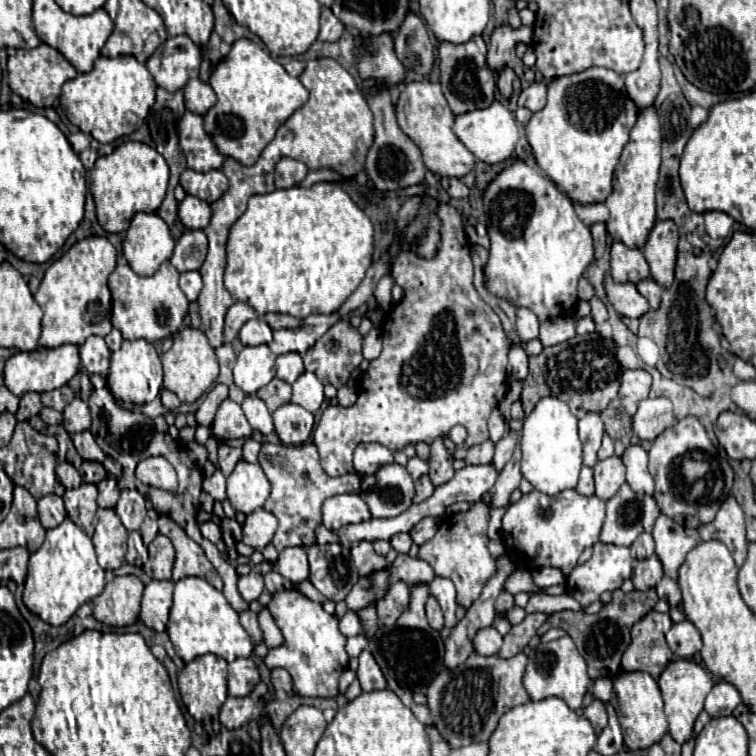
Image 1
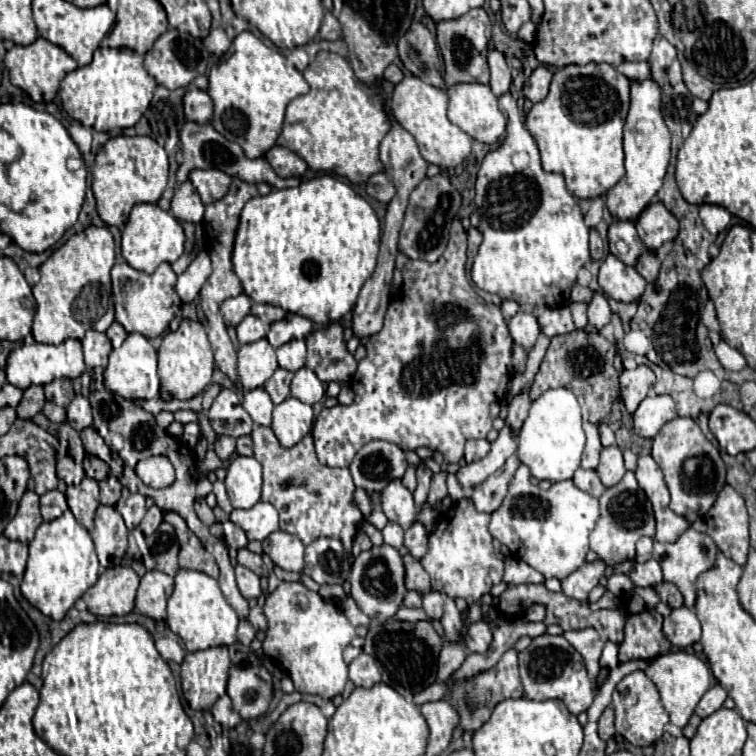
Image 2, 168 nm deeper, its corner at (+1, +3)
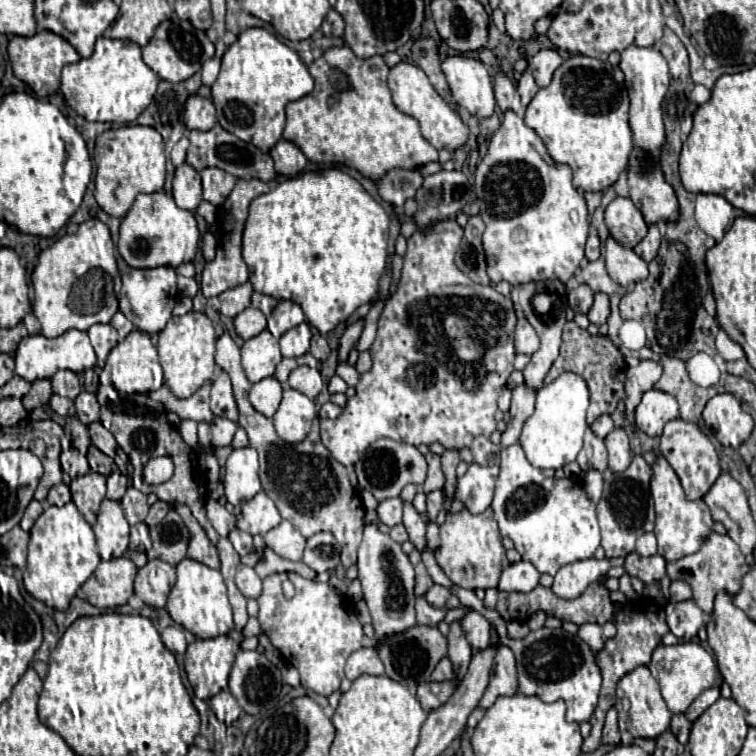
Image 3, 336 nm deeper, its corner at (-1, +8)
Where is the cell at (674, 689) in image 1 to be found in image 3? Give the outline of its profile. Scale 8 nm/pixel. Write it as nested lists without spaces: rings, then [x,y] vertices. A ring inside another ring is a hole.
[[[682,642],[676,646],[658,646],[652,654],[652,660],[648,664],[652,676],[658,680],[662,698],[666,700],[672,714],[682,714],[688,710],[688,706],[710,686],[714,686],[716,678],[716,664],[712,656],[694,642]]]

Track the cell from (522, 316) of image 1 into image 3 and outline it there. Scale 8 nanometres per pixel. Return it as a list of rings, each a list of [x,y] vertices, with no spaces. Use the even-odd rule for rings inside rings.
[[[524,316],[518,318],[514,342],[516,342],[516,352],[524,352],[524,354],[534,354],[540,348],[540,338],[538,338],[536,330],[532,328],[532,324]]]

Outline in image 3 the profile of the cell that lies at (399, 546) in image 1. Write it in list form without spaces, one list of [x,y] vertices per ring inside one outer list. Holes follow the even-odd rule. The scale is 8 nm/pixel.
[[[396,498],[396,500],[384,500],[384,502],[380,502],[380,506],[378,506],[378,516],[380,516],[380,520],[382,520],[388,528],[400,524],[400,522],[402,522],[402,500]]]

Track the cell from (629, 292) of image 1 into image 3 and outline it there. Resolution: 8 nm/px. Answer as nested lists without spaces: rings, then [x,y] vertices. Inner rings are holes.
[[[612,238],[606,242],[606,270],[614,282],[626,288],[648,278],[648,264],[640,260],[634,250],[620,246]]]

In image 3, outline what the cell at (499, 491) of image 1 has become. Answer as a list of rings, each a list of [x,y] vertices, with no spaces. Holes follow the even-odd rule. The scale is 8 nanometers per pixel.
[[[470,464],[468,472],[458,478],[456,498],[462,500],[464,506],[472,514],[484,512],[492,504],[492,496],[494,496],[498,474],[500,474],[498,466]]]

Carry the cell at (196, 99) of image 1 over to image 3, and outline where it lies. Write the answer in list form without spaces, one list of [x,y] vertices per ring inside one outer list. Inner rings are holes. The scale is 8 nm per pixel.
[[[192,94],[186,100],[186,110],[184,110],[184,120],[186,128],[196,128],[196,130],[208,130],[216,124],[216,110],[210,98],[202,98],[198,94]]]

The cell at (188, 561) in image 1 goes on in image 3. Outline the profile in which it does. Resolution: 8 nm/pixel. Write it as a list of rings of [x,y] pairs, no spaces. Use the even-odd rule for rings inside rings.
[[[174,504],[174,510],[180,514],[180,518],[184,520],[188,532],[190,532],[190,544],[188,544],[188,558],[202,562],[210,568],[218,568],[218,552],[214,548],[214,544],[208,540],[206,532],[202,530],[202,526],[196,522],[196,518],[192,516],[190,508],[186,504]]]

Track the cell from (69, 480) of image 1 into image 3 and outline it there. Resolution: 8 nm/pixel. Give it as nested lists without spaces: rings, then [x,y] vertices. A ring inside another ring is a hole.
[[[74,447],[61,452],[60,464],[63,472],[70,475],[71,478],[82,476],[90,471],[86,455],[81,454]]]

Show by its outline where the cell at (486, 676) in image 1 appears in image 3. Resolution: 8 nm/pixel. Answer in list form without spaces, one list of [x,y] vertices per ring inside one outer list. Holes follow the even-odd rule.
[[[500,646],[494,658],[494,672],[490,684],[478,704],[480,710],[488,710],[498,696],[512,696],[518,692],[518,676],[514,654],[508,646]]]

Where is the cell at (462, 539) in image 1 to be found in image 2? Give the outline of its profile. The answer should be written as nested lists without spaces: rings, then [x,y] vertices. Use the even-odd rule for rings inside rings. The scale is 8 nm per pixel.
[[[470,499],[458,501],[452,509],[440,515],[434,531],[430,533],[428,553],[420,561],[432,579],[432,589],[448,597],[462,597],[468,605],[484,593],[490,593],[492,585],[498,583],[504,573],[504,563],[494,553],[488,523],[490,515],[478,513]]]

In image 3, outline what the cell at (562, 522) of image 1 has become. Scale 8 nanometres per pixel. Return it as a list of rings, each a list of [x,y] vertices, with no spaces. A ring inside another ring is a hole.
[[[520,444],[502,450],[500,476],[490,508],[500,534],[508,536],[522,560],[532,562],[538,572],[556,576],[562,566],[592,558],[600,546],[596,506],[582,486],[570,478],[544,478],[542,472],[526,460]]]

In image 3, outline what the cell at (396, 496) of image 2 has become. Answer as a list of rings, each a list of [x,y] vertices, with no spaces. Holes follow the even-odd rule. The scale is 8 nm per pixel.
[[[404,502],[404,526],[410,534],[410,542],[416,546],[416,550],[422,550],[426,546],[426,524],[412,502]]]

